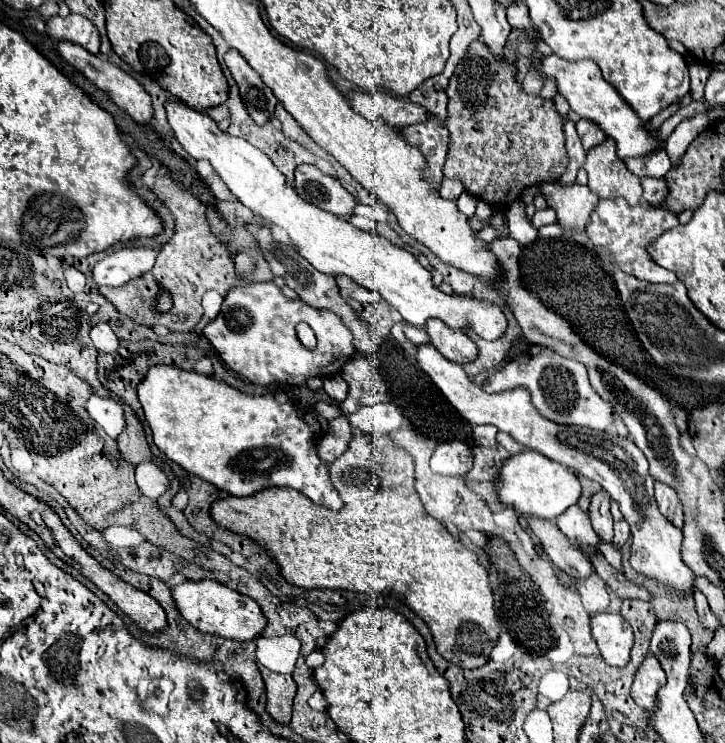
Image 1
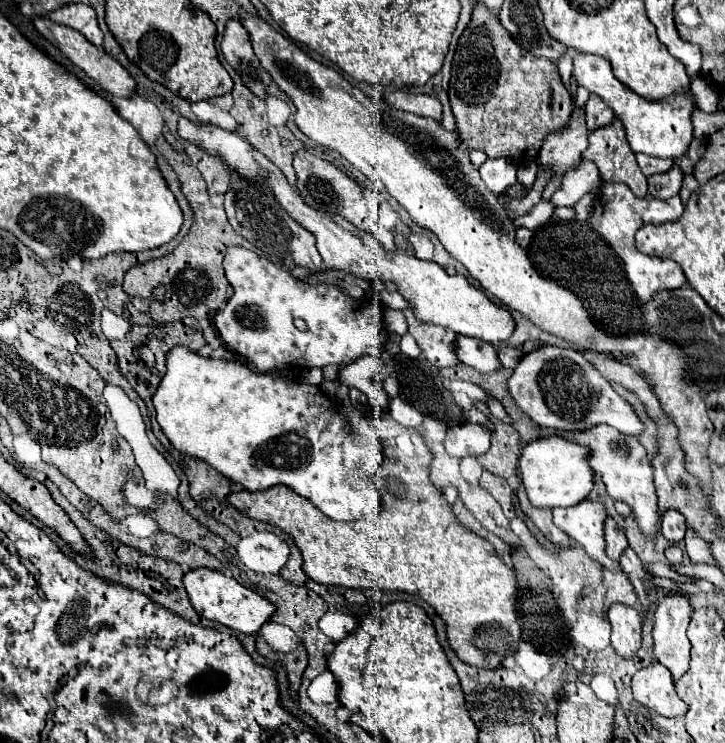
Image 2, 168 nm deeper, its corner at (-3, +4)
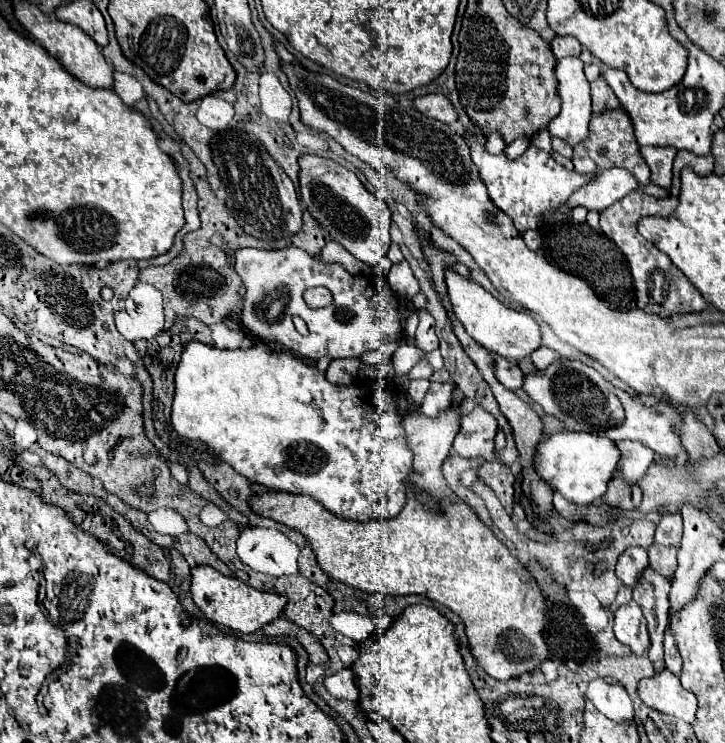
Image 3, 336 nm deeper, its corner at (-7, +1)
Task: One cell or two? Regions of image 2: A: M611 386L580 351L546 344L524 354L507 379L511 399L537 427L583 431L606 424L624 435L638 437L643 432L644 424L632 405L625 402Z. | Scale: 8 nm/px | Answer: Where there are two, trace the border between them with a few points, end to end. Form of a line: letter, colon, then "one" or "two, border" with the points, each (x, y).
A: one

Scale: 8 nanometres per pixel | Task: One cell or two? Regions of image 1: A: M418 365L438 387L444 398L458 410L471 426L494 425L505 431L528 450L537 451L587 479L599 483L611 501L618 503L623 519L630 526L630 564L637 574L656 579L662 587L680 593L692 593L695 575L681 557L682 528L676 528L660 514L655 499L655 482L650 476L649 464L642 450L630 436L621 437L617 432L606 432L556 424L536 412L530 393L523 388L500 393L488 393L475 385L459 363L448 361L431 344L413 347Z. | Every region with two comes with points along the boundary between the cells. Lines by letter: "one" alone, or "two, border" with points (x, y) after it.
A: one

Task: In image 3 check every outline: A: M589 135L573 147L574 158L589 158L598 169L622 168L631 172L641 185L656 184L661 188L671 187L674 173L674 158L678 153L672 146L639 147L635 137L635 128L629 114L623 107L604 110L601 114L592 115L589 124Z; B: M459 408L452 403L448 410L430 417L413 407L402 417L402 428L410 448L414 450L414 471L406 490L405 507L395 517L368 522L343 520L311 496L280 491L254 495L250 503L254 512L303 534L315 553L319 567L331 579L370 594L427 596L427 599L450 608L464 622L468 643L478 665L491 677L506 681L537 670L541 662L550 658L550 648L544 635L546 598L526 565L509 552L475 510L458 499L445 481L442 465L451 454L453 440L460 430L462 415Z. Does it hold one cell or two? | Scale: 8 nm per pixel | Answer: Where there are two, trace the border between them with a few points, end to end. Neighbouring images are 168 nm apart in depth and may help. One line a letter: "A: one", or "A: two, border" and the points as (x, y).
A: two, border (641, 147), (641, 155), (648, 165), (650, 182)
B: one

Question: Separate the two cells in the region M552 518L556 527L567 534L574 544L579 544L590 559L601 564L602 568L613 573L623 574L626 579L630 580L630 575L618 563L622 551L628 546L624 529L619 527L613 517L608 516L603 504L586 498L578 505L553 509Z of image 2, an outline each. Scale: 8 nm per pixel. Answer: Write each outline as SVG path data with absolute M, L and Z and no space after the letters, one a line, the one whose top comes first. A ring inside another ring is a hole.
M584 499L578 505L557 507L552 510L553 523L560 531L567 534L574 544L579 544L587 556L602 568L613 573L623 574L630 580L617 560L608 557L605 552L604 522L608 513L603 504Z
M613 517L605 518L604 540L606 543L605 552L608 557L619 561L623 550L628 546L624 529L621 529Z

